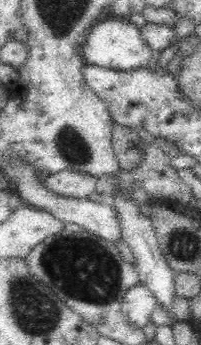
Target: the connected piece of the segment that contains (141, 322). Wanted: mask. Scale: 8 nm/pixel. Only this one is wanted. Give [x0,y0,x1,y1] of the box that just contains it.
[121,281,157,329]

